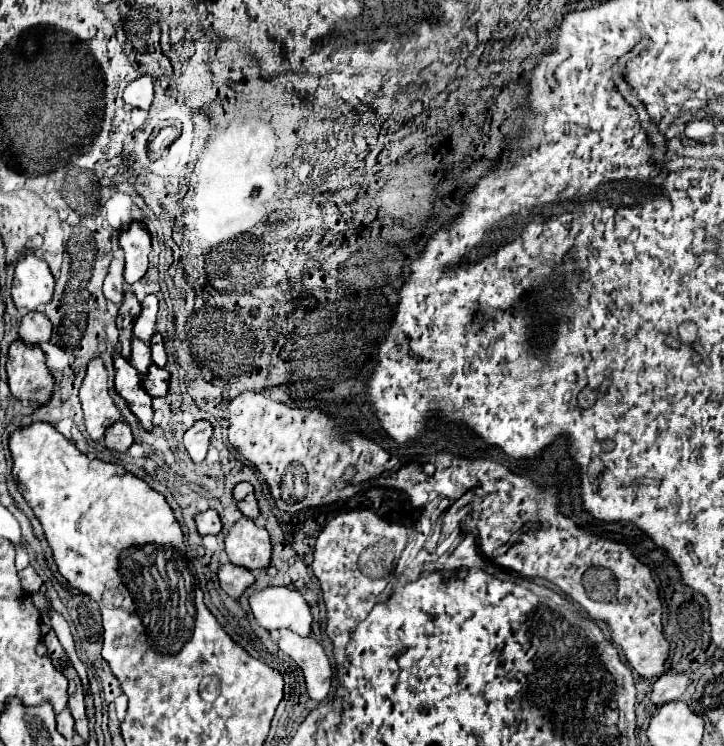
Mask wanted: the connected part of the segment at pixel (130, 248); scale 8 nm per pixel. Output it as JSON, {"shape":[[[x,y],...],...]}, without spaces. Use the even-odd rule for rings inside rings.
{"shape":[[[133,221],[129,229],[119,233],[119,243],[125,251],[125,281],[131,285],[147,273],[151,235],[143,221]]]}

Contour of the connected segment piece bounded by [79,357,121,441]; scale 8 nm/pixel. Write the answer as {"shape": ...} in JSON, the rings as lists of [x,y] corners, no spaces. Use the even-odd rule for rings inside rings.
{"shape":[[[97,357],[89,363],[87,375],[83,379],[79,399],[85,415],[85,429],[93,441],[99,441],[107,427],[121,419],[121,411],[115,407],[107,391],[107,371],[103,361]]]}

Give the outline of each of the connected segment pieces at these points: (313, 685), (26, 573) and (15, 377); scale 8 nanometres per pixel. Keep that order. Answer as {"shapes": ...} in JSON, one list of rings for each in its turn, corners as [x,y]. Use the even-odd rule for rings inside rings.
{"shapes":[[[[281,629],[279,649],[289,655],[303,671],[307,693],[315,701],[323,701],[331,687],[331,665],[319,641],[313,637],[301,637],[291,629]]],[[[29,565],[26,569],[19,571],[18,575],[21,585],[27,593],[35,593],[39,591],[41,585],[43,584],[42,579],[31,565]]],[[[21,339],[9,345],[7,375],[13,397],[45,403],[53,393],[53,377],[45,367],[45,353],[39,345],[25,345]]]]}

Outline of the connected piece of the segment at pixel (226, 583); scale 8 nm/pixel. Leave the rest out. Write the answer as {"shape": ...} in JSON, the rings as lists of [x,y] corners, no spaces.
{"shape":[[[229,561],[217,567],[217,577],[221,589],[231,597],[239,597],[255,581],[249,569],[241,569],[241,565],[233,565]]]}

